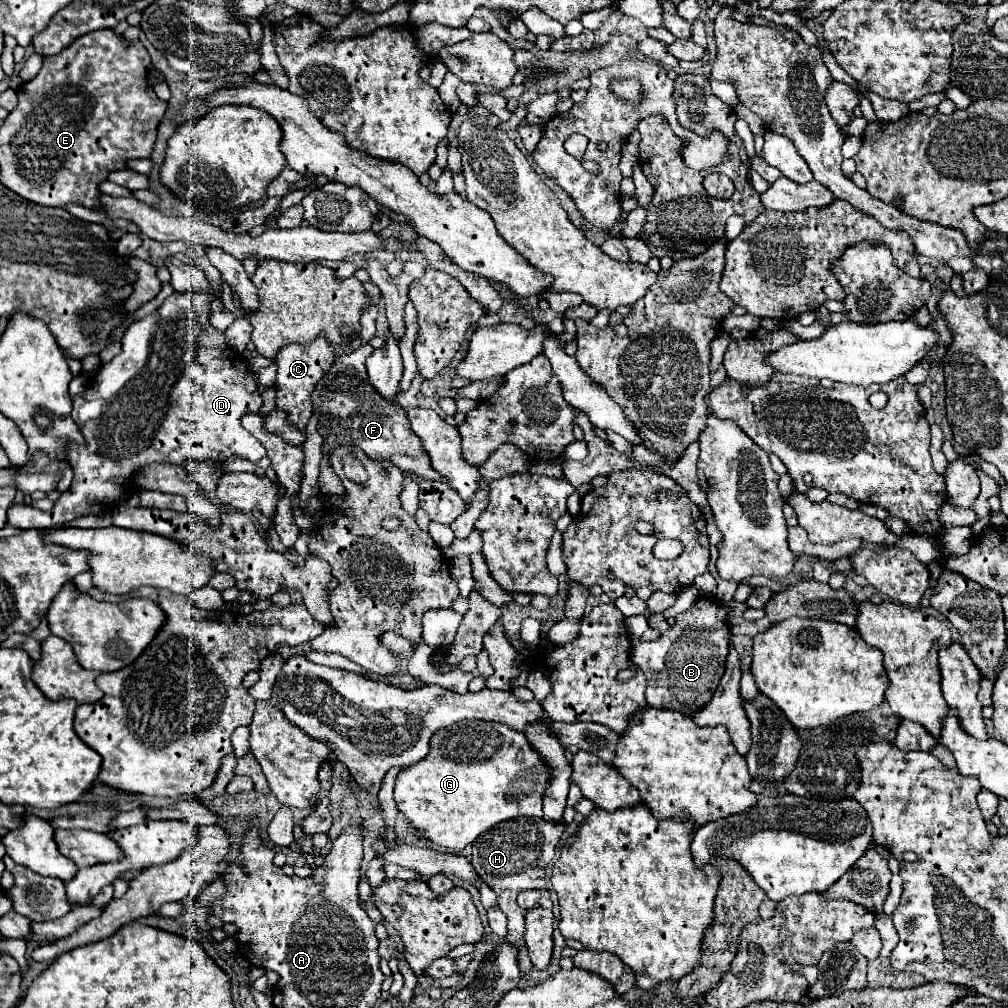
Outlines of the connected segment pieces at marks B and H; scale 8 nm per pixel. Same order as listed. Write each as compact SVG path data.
M696 602L692 604L690 610L682 612L676 616L674 624L654 642L638 642L634 646L632 662L644 670L648 678L646 686L646 702L650 708L670 708L678 710L682 714L696 714L700 706L708 704L712 694L716 692L716 686L724 674L724 662L728 656L728 646L730 646L730 630L726 624L726 612L720 604L716 602Z
M514 818L508 822L500 822L500 826L492 826L476 838L472 844L472 866L478 876L498 894L498 908L508 918L508 936L506 940L512 942L520 954L520 970L530 972L532 962L526 954L524 944L524 918L526 910L518 906L516 898L522 890L546 888L546 866L554 858L554 850L566 830L566 822L546 822L546 818Z

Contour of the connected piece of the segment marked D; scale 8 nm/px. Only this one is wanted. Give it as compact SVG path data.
M204 292L172 294L172 296L168 296L168 298L162 302L162 306L160 306L154 314L150 314L150 316L146 316L146 318L142 318L142 320L138 320L138 322L134 322L134 324L128 326L128 330L126 330L126 334L124 334L124 338L122 338L122 352L120 352L118 356L114 356L108 364L102 364L102 366L96 370L96 374L92 376L88 388L86 388L82 394L74 396L72 418L74 418L74 422L80 426L80 432L82 432L86 444L84 444L84 446L76 446L76 444L68 446L68 462L70 462L70 466L72 466L72 470L74 470L74 480L72 480L70 488L68 488L66 492L60 494L60 498L54 502L54 508L48 510L48 512L30 508L30 506L26 506L26 504L12 504L10 510L8 510L8 524L10 524L10 526L14 526L14 528L38 528L38 530L42 530L42 528L50 528L50 526L60 526L60 524L64 524L64 522L70 522L70 520L76 520L76 518L82 518L82 516L90 516L90 514L100 516L100 514L112 512L112 510L120 504L118 500L122 500L124 496L130 496L130 494L132 494L132 490L134 490L132 480L136 478L138 470L140 470L142 466L148 466L148 464L162 464L162 462L164 462L164 464L184 466L188 460L224 464L230 456L238 456L238 458L244 458L244 460L250 460L250 462L256 464L260 458L266 456L264 446L262 446L248 430L244 430L242 424L240 424L242 414L246 414L246 412L258 412L260 406L262 406L262 396L260 396L260 392L258 392L256 376L248 370L248 366L244 364L244 360L240 360L240 354L228 350L228 346L226 346L226 342L224 342L224 334L218 332L218 330L214 330L214 328L210 326L210 322L208 322L210 302L212 302L212 294L204 294Z

